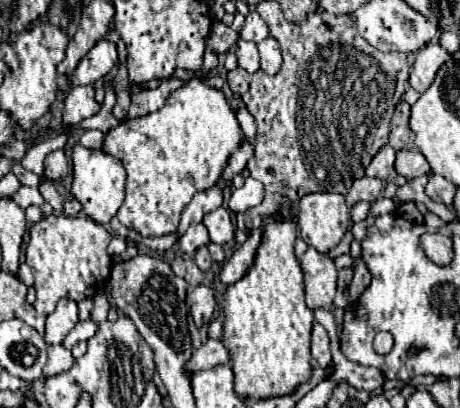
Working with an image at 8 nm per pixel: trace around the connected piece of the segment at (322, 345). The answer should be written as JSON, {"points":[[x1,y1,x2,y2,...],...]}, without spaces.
{"points":[[314,323,314,329,311,332,311,356,312,365,326,367,332,361,330,355,330,343,328,343,328,333,322,325]]}

